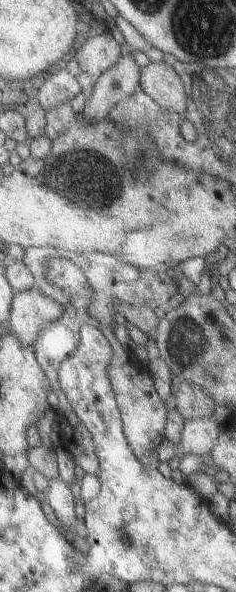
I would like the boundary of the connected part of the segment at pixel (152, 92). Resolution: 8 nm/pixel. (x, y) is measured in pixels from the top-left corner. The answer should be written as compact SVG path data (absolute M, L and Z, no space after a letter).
M149 61L147 66L140 67L138 90L149 96L161 110L183 114L186 109L186 96L181 79L164 61Z

